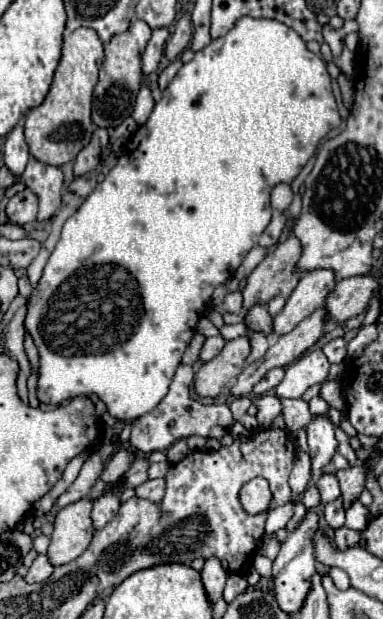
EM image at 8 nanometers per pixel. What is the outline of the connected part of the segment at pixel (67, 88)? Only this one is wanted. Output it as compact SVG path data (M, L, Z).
M78 28L64 36L62 58L56 68L50 92L38 108L32 108L26 114L26 122L24 122L30 154L38 162L50 166L62 166L76 158L82 144L86 146L90 142L90 134L94 130L90 118L92 90L98 82L98 70L102 66L102 60L104 60L102 42L92 28Z

